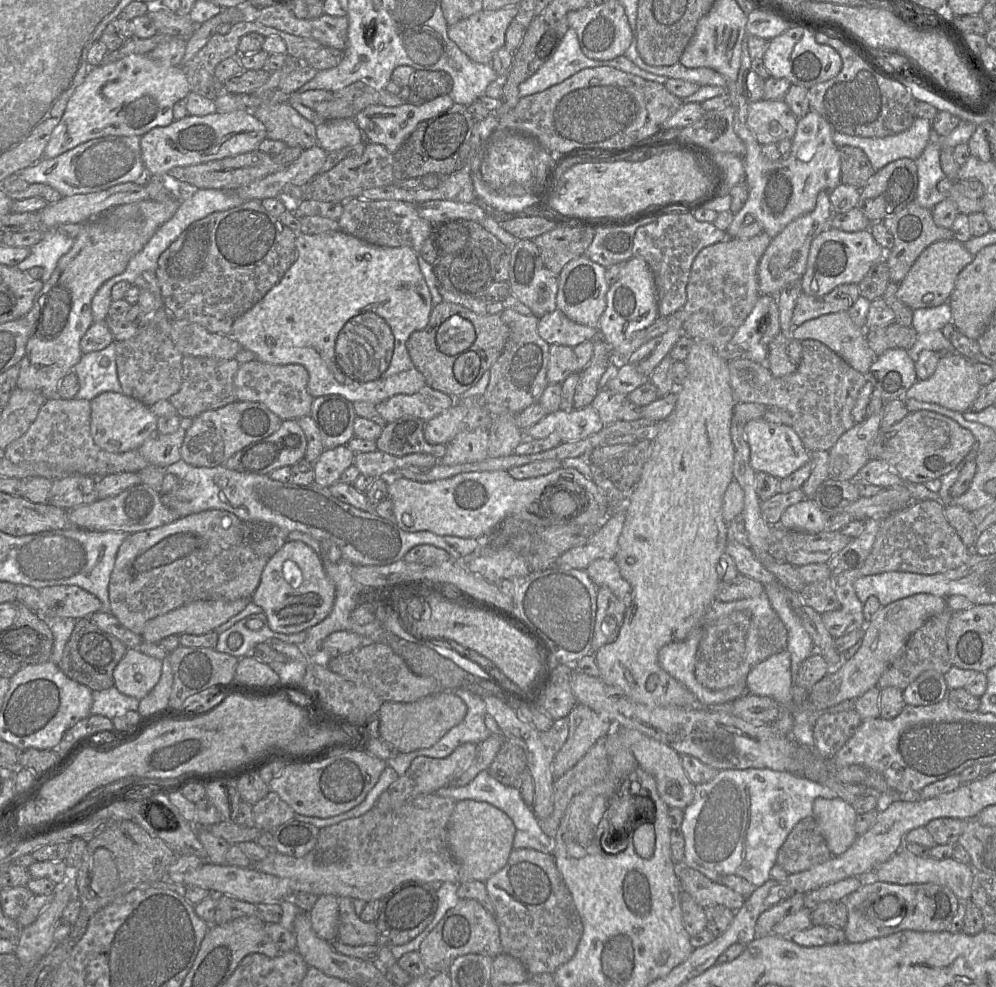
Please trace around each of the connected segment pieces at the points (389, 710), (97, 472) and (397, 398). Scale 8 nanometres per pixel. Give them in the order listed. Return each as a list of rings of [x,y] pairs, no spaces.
[[[443,691],[411,703],[383,702],[377,713],[379,736],[402,754],[430,748],[461,723],[466,713],[464,701],[451,691]]]
[[[48,398],[27,431],[4,449],[4,455],[13,464],[44,462],[62,469],[67,474],[93,477],[120,472],[139,472],[150,465],[138,450],[111,453],[101,449],[92,438],[90,421],[90,401],[77,398]]]
[[[427,384],[414,394],[397,394],[375,405],[381,417],[390,423],[405,415],[412,415],[427,421],[456,402],[446,393],[435,390]]]

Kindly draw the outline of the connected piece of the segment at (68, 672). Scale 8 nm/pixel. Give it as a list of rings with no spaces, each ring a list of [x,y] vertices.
[[[80,618],[76,620],[58,667],[71,680],[85,685],[91,691],[101,691],[114,686],[113,671],[127,650],[122,641],[101,630],[89,618]]]

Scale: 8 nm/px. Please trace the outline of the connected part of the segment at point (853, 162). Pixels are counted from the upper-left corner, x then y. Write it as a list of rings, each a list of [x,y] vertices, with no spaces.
[[[841,146],[838,149],[841,182],[862,189],[875,174],[867,155],[857,147]]]

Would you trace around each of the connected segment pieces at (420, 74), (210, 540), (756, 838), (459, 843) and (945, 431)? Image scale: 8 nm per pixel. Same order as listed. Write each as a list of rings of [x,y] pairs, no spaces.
[[[415,70],[408,86],[408,102],[422,105],[439,96],[449,95],[453,87],[451,76],[445,71]]]
[[[212,509],[179,518],[170,523],[129,534],[118,549],[109,581],[110,612],[129,630],[141,635],[147,621],[197,600],[251,599],[269,558],[257,554],[244,540],[244,523],[232,512]]]
[[[767,768],[720,770],[711,781],[695,784],[693,801],[684,808],[680,827],[685,839],[683,866],[693,868],[718,883],[721,883],[723,876],[736,875],[759,887],[770,879],[778,850],[793,827],[803,818],[812,816],[814,800],[837,797],[828,787],[790,772]]]
[[[474,800],[458,801],[447,826],[447,842],[459,866],[459,883],[474,880],[485,883],[502,869],[513,849],[516,830],[508,815],[493,805]]]
[[[919,410],[909,412],[888,429],[880,428],[869,446],[868,454],[869,459],[886,461],[903,483],[924,484],[961,467],[975,446],[976,438],[972,432],[953,419],[933,411]]]

